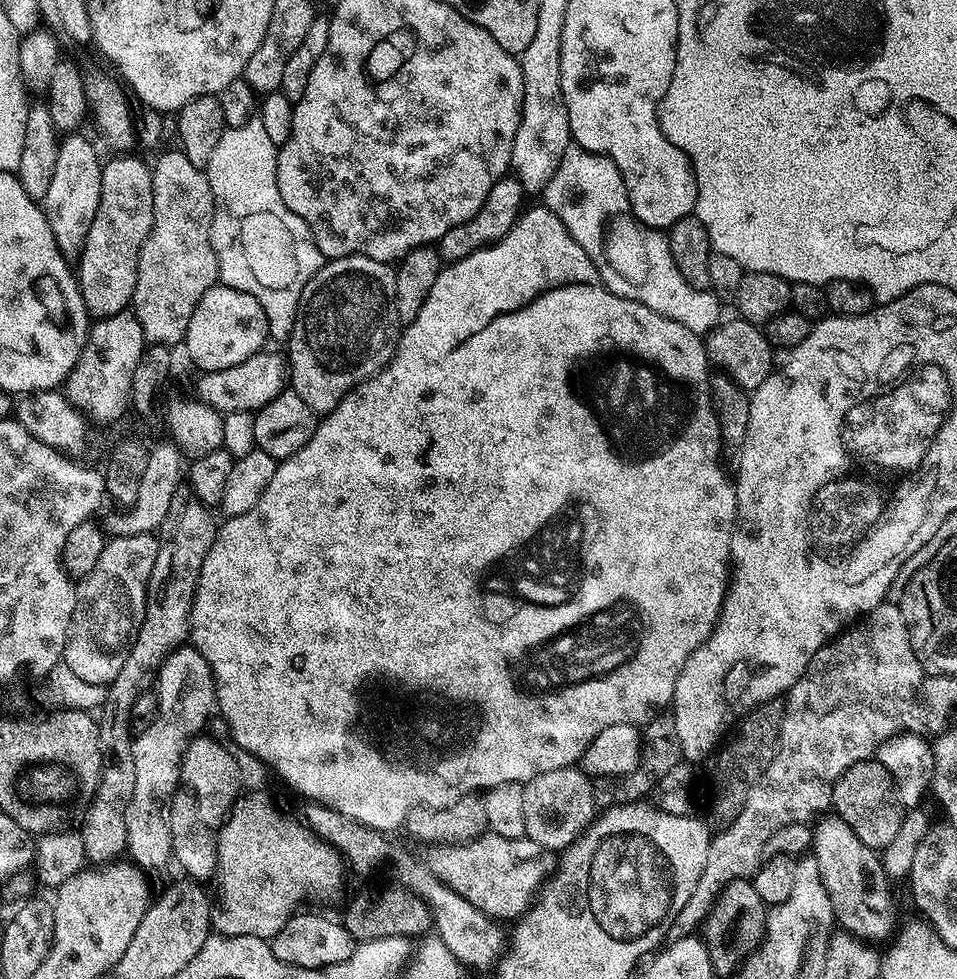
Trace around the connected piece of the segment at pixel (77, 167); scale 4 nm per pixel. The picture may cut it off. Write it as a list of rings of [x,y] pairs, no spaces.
[[[84,134],[67,135],[57,150],[54,178],[46,191],[42,207],[50,222],[57,250],[72,258],[84,249],[86,234],[90,234],[90,222],[98,214],[98,202],[102,194],[102,160],[96,157],[96,148]]]

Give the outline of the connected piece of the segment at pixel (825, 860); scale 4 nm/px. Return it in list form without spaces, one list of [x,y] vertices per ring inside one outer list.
[[[828,814],[815,821],[810,852],[818,862],[818,874],[822,874],[835,921],[845,931],[866,940],[882,940],[888,935],[891,937],[894,927],[892,928],[892,894],[888,890],[890,877],[884,872],[877,849],[858,842],[858,834],[850,830],[841,816]]]

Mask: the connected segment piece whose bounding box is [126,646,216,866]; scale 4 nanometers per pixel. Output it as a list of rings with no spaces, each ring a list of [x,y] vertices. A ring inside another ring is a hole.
[[[181,646],[164,660],[154,688],[156,715],[133,739],[134,794],[126,806],[127,855],[137,865],[164,864],[172,860],[170,826],[165,802],[181,787],[180,763],[190,738],[205,731],[204,723],[216,708],[216,683],[206,658],[197,648]]]

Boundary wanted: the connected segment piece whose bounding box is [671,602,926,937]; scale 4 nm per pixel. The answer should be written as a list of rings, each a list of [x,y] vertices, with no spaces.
[[[899,603],[879,604],[859,622],[853,623],[820,647],[798,682],[794,682],[794,686],[783,697],[784,713],[780,719],[780,739],[775,758],[750,790],[742,814],[738,814],[732,824],[721,827],[717,836],[715,833],[709,839],[702,878],[698,878],[698,886],[694,886],[690,902],[686,902],[678,918],[674,918],[671,930],[673,937],[693,935],[712,908],[712,901],[717,893],[729,881],[756,875],[756,869],[762,863],[762,846],[766,838],[770,838],[770,834],[774,834],[782,826],[808,824],[813,818],[832,808],[832,788],[836,779],[850,766],[854,766],[854,762],[875,757],[883,740],[897,735],[905,727],[904,719],[912,712],[912,699],[917,699],[918,687],[925,675],[910,646],[910,634]]]

